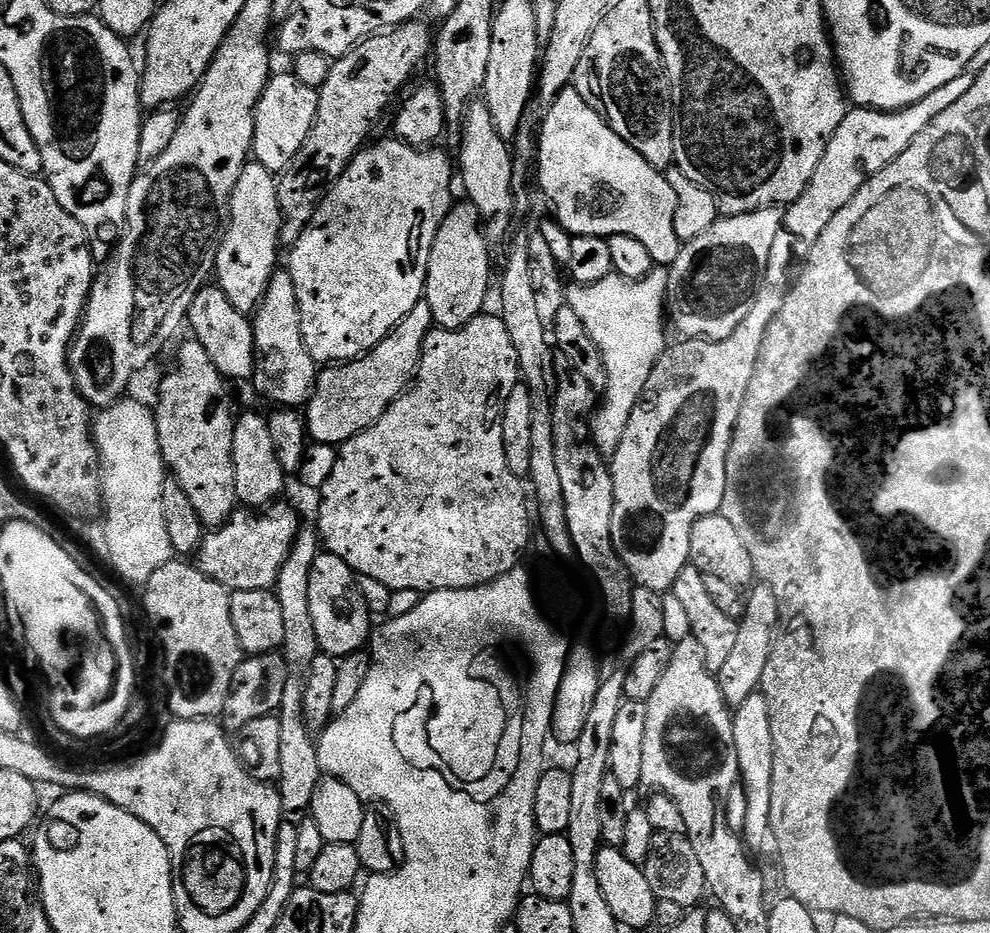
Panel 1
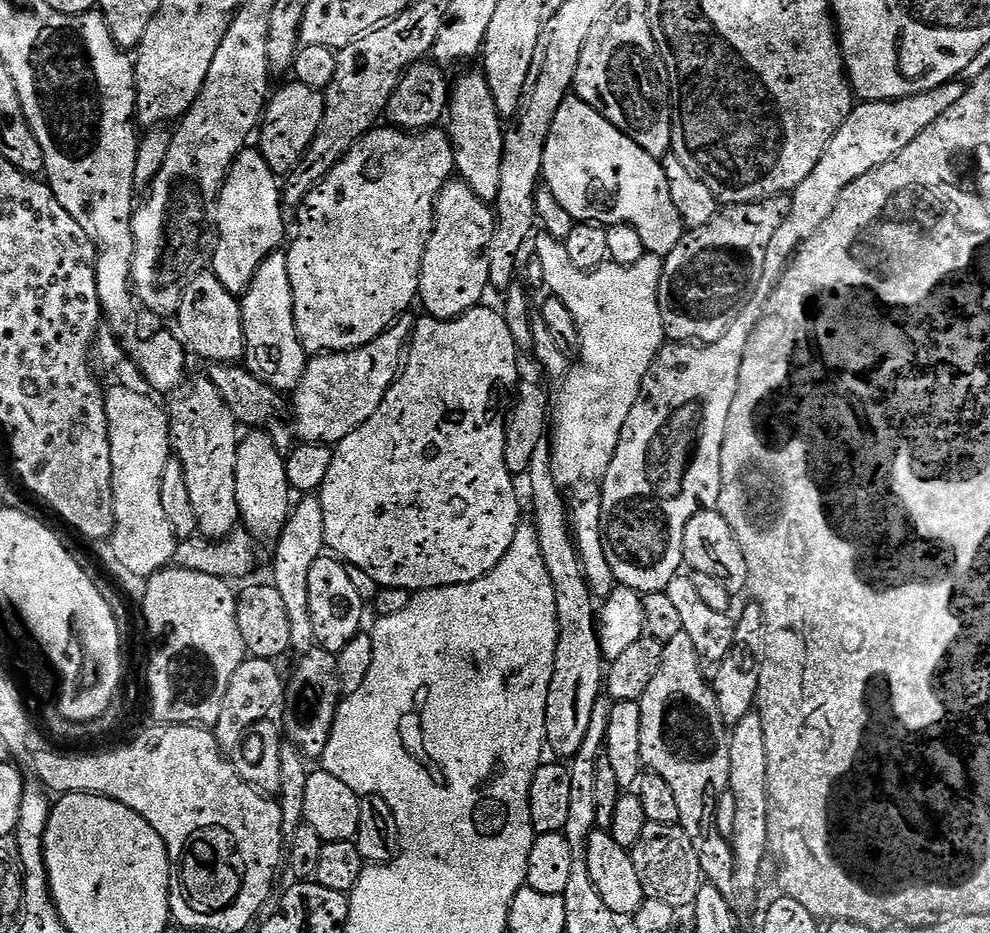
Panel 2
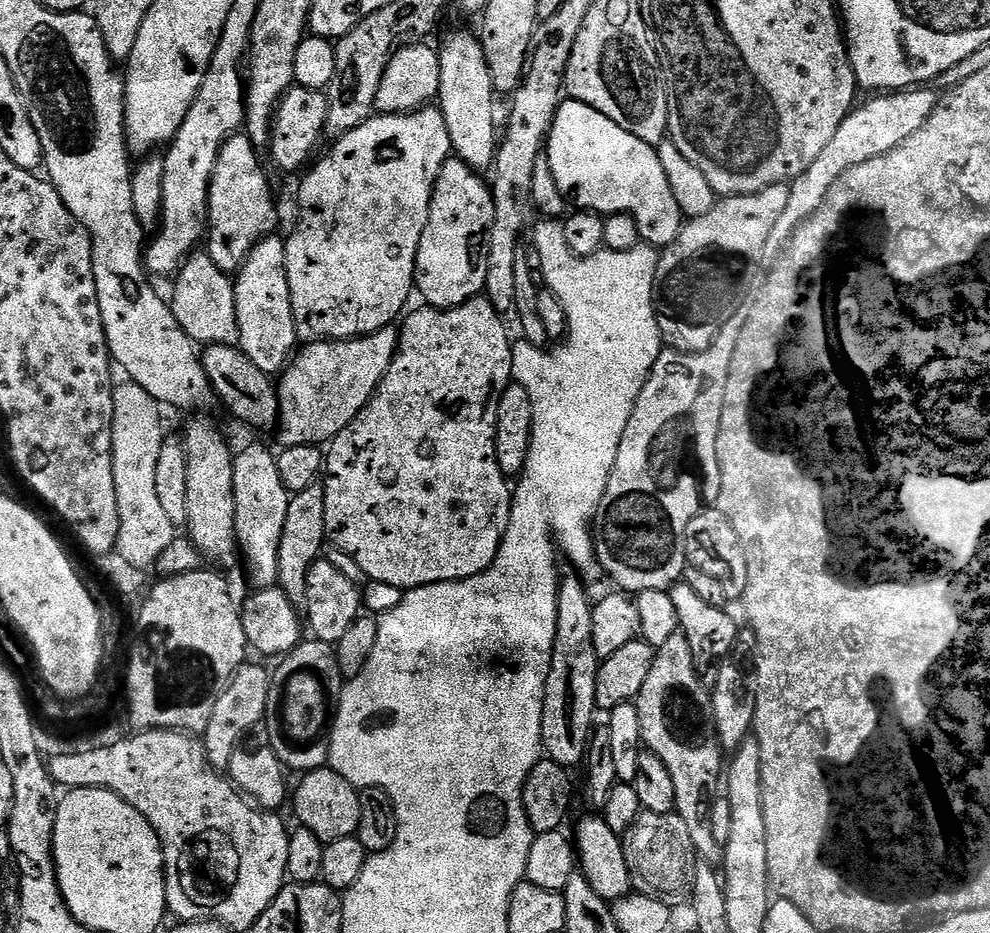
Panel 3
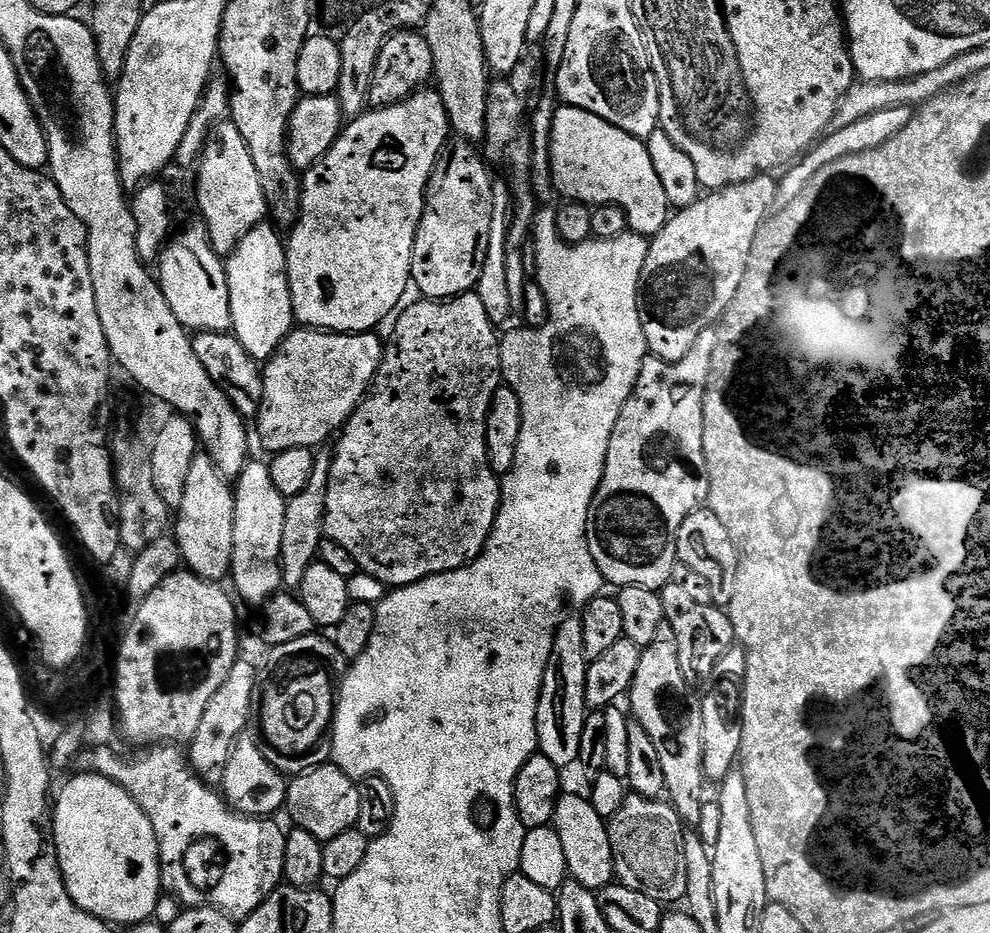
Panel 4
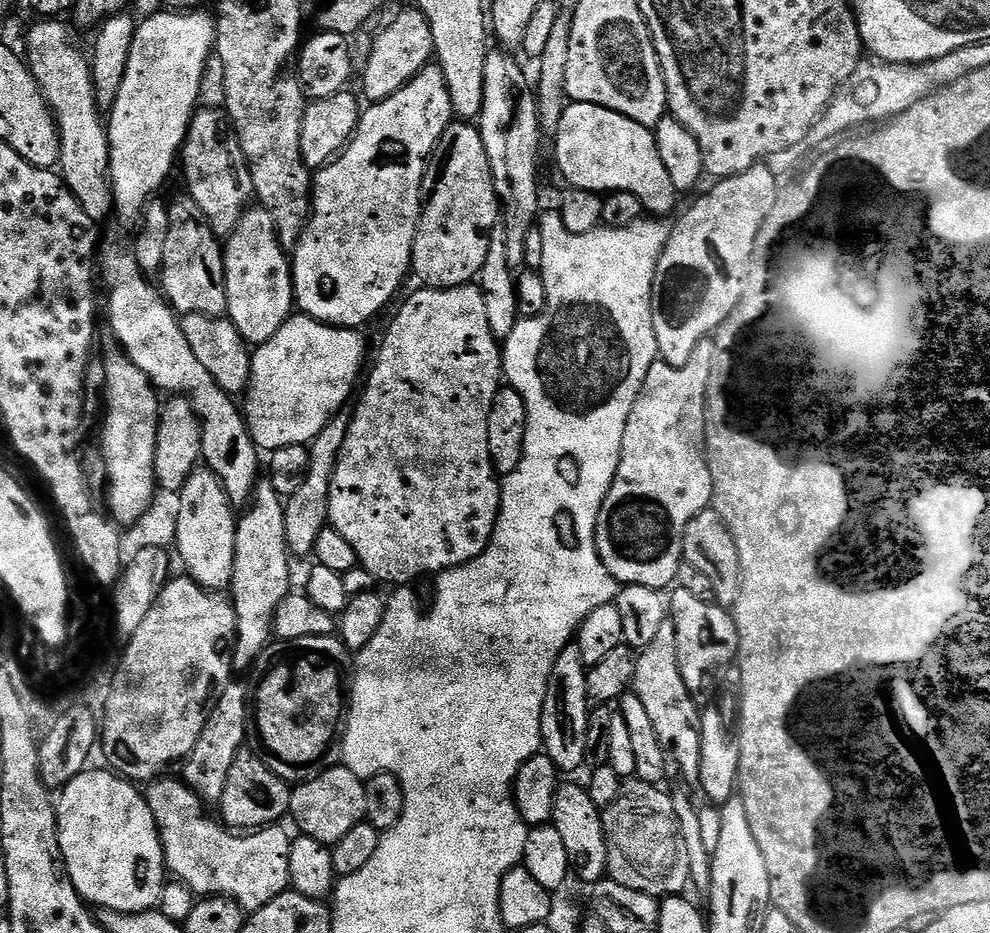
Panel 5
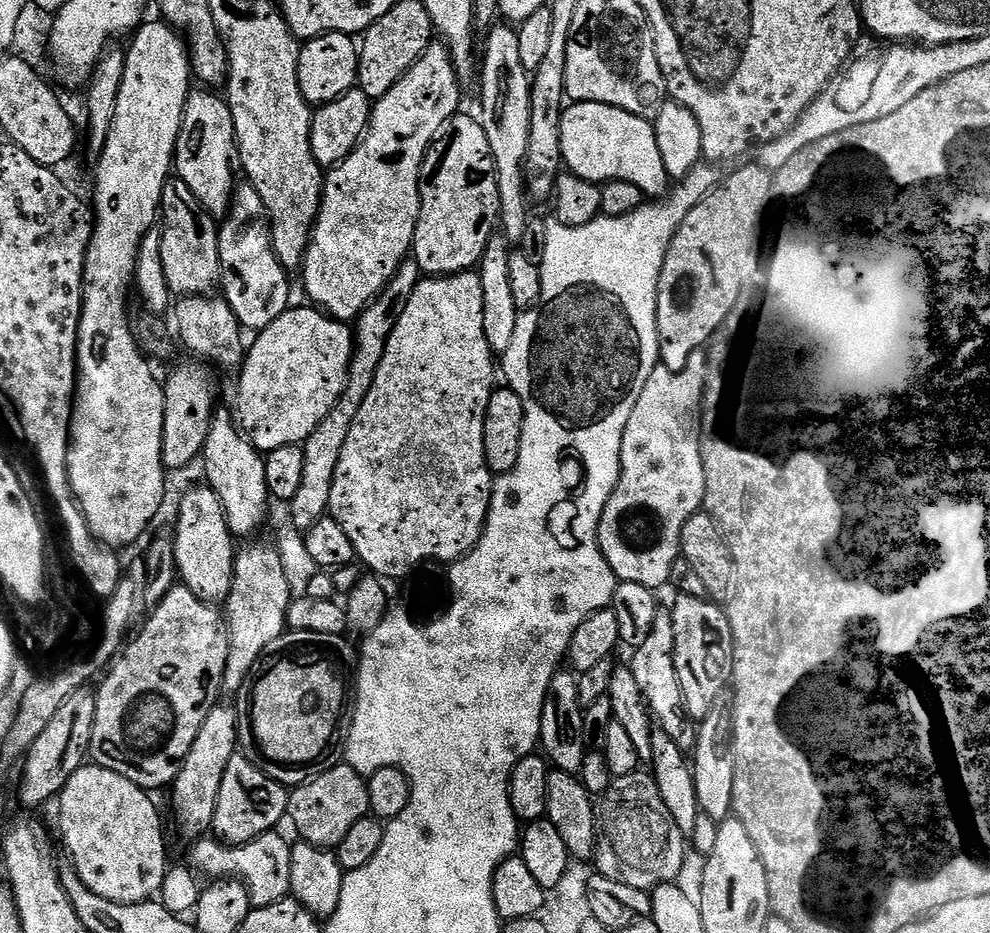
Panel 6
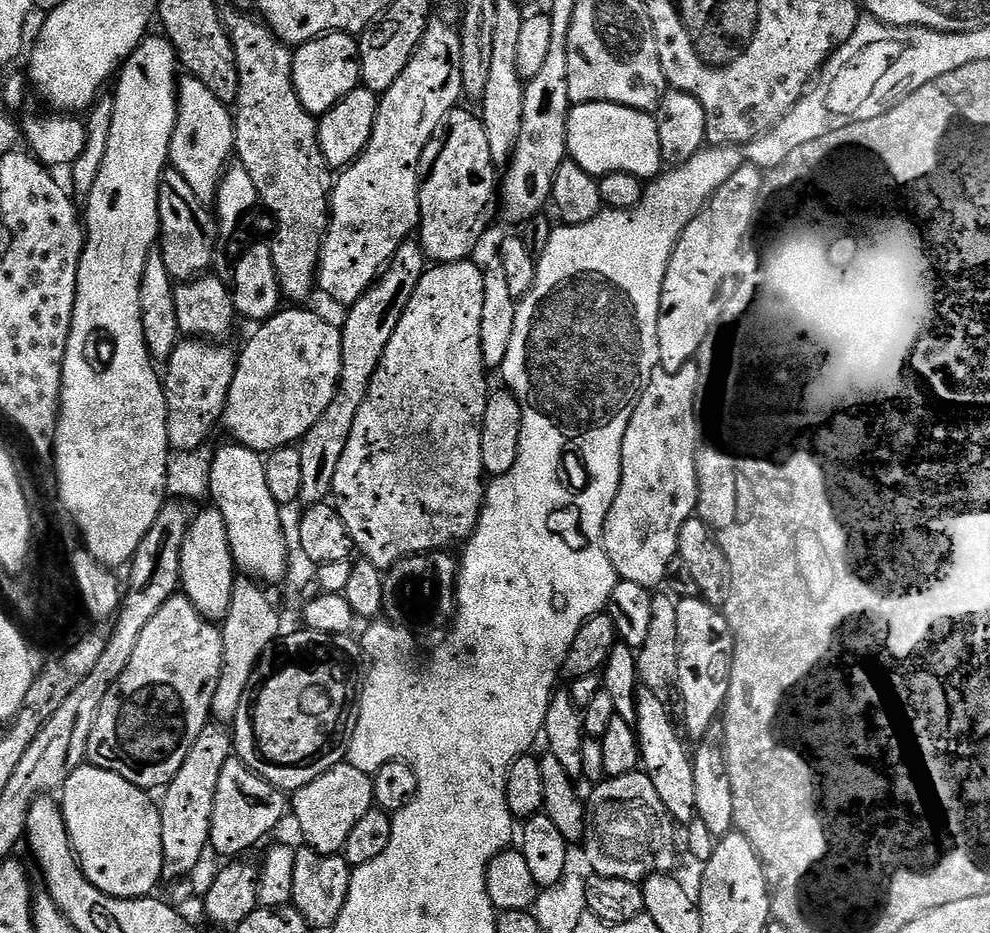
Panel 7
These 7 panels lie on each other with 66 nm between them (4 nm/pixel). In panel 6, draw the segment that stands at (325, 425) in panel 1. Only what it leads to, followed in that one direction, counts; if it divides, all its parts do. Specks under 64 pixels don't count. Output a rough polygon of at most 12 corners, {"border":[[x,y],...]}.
{"border":[[289,307],[255,333],[234,423],[303,445],[348,381],[354,332]]}

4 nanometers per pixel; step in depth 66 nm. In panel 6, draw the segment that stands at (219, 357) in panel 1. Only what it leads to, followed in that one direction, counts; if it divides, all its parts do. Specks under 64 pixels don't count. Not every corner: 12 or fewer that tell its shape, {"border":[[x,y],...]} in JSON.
{"border":[[164,183],[162,270],[173,295],[220,285],[218,228],[190,186]]}

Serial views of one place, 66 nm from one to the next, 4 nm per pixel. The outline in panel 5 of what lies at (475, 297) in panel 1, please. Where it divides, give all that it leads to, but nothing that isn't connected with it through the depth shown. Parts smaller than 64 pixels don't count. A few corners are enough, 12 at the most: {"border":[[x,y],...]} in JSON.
{"border":[[475,123],[428,160],[411,271],[473,283],[502,220]]}

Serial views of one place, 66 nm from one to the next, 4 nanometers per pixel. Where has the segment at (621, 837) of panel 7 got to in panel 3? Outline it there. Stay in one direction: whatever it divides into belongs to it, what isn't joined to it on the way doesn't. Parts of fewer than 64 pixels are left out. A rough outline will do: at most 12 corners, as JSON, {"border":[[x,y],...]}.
{"border":[[641,811],[622,839],[632,887],[673,910],[698,857],[676,812]]}

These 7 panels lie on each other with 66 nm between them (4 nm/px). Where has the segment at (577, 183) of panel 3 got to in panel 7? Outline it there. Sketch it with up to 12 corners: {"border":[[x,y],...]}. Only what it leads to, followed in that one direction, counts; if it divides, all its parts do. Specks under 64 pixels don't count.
{"border":[[621,104],[575,105],[564,143],[597,178],[662,171],[655,119]]}

